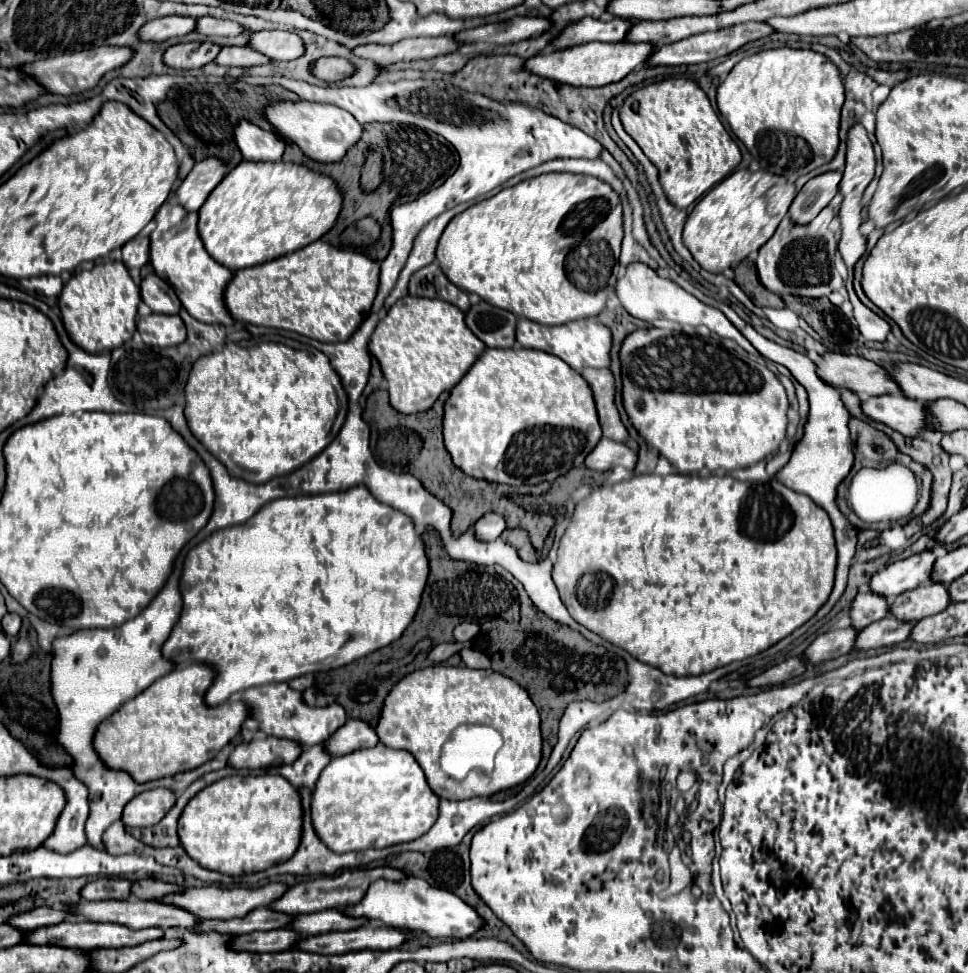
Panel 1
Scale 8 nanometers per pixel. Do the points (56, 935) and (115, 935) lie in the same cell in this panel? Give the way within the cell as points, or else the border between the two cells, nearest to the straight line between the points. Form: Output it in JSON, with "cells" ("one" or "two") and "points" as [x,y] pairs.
{"cells":"one","points":[[63,928]]}

